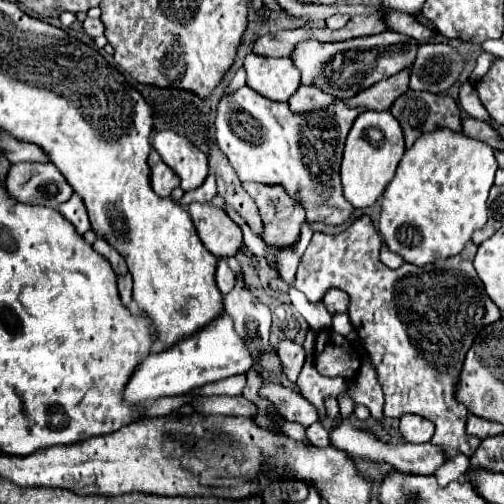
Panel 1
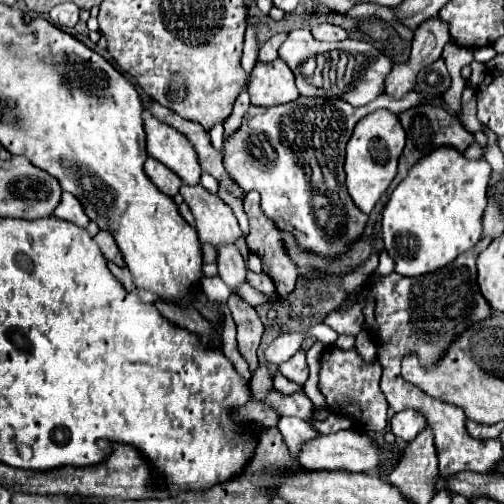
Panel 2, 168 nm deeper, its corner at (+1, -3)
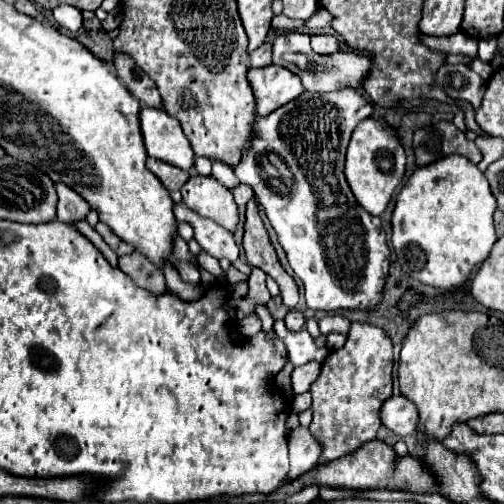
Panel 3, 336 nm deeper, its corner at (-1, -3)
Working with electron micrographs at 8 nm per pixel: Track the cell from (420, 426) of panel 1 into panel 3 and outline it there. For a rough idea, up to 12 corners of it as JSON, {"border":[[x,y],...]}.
{"border":[[391,396],[381,422],[397,436],[417,430],[419,410],[405,396]]}

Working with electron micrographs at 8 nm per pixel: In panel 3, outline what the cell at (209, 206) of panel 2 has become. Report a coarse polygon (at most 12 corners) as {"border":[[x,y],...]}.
{"border":[[191,176],[183,204],[229,232],[239,224],[233,194],[211,176]]}

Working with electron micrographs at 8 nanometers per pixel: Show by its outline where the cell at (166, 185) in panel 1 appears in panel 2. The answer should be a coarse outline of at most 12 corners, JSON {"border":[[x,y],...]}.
{"border":[[155,158],[145,174],[167,196],[179,192],[183,180]]}

